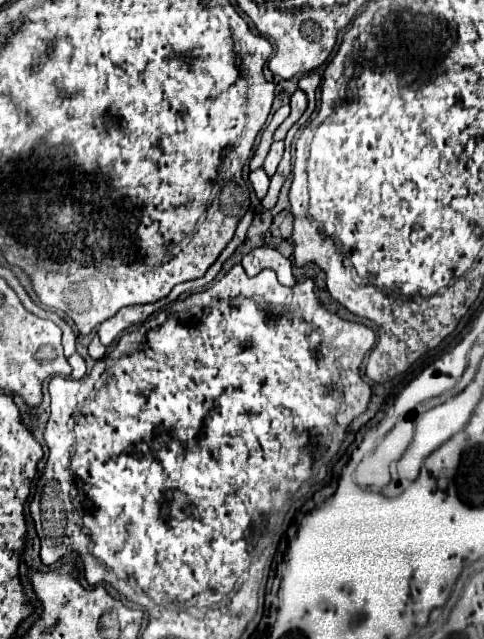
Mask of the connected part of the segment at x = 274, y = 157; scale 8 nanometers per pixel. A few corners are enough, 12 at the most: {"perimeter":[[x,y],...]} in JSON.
{"perimeter":[[273,142],[267,158],[265,172],[275,174],[283,156],[283,142]]}

